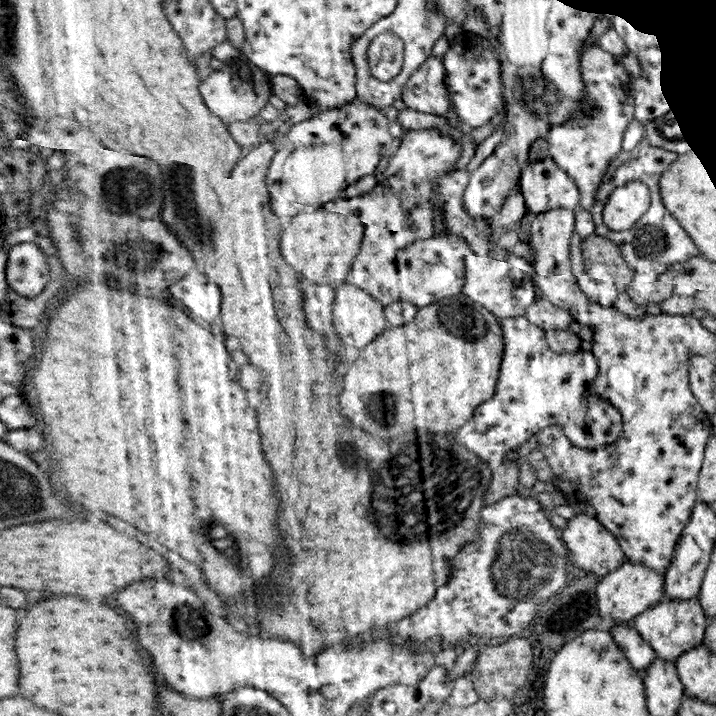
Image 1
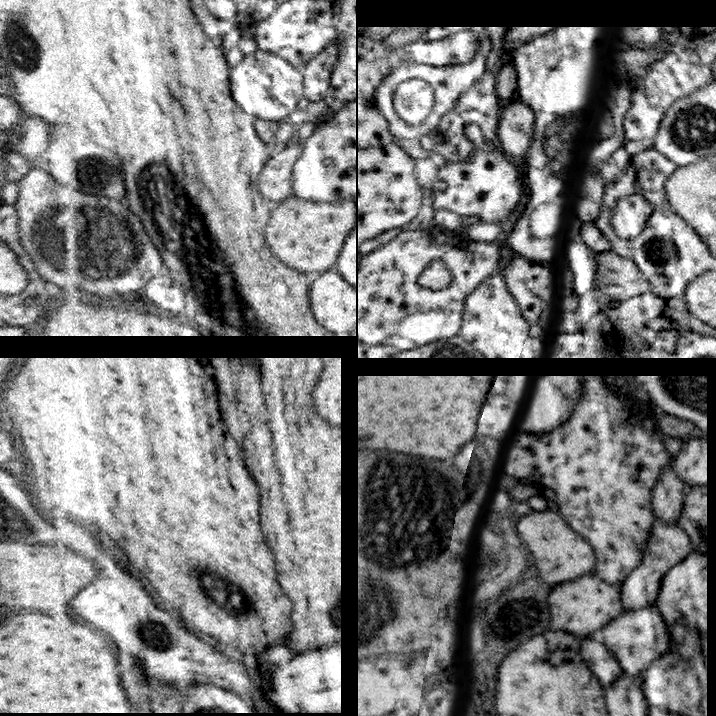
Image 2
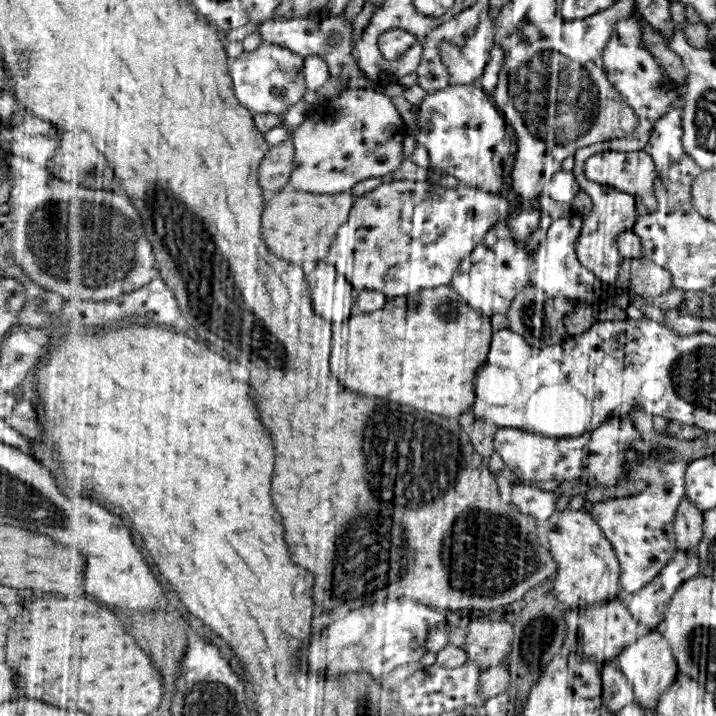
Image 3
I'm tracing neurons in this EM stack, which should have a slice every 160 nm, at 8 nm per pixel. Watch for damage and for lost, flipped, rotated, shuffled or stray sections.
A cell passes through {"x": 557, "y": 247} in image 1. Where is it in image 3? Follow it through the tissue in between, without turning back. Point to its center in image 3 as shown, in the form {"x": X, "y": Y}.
{"x": 489, "y": 279}

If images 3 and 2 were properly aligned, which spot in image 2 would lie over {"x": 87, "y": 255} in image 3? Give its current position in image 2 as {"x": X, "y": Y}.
{"x": 84, "y": 252}

